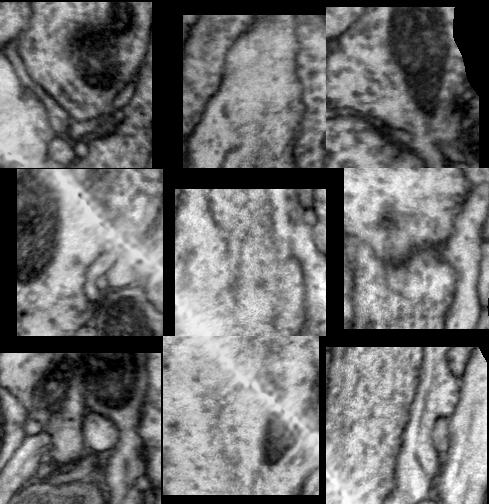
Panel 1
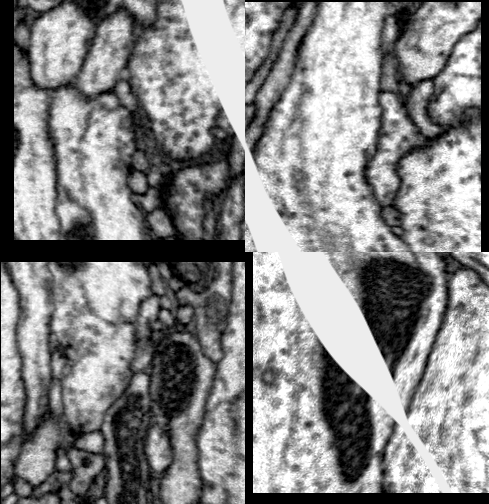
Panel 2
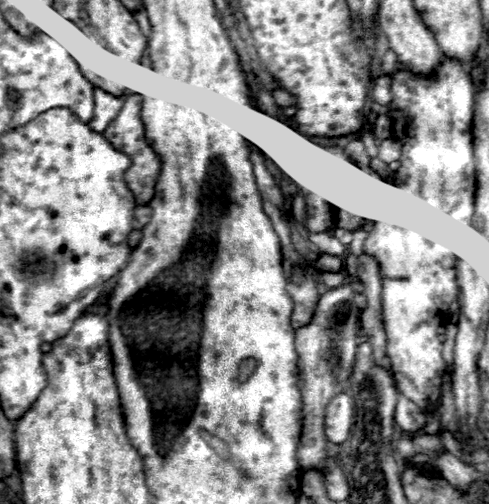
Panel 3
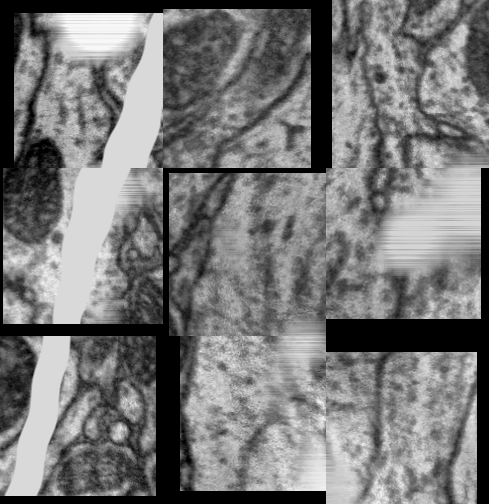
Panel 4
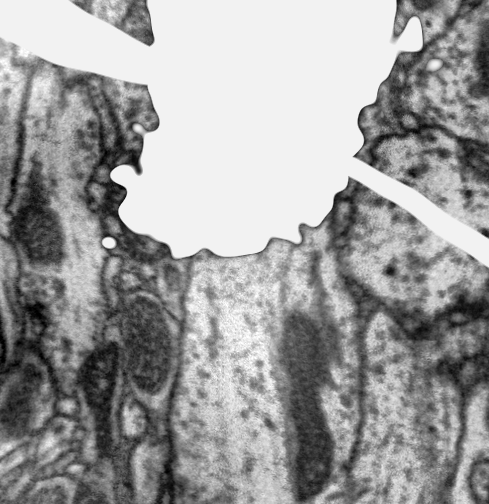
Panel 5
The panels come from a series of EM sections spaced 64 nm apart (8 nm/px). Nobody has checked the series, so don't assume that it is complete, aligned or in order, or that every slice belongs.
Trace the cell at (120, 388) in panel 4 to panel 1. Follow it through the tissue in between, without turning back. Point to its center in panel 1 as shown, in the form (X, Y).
(101, 434)

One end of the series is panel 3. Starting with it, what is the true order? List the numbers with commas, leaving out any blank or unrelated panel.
3, 2, 5, 1, 4

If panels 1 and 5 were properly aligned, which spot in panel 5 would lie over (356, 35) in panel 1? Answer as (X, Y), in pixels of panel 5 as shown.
(437, 52)

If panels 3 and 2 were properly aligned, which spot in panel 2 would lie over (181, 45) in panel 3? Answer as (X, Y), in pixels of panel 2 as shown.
(350, 57)

